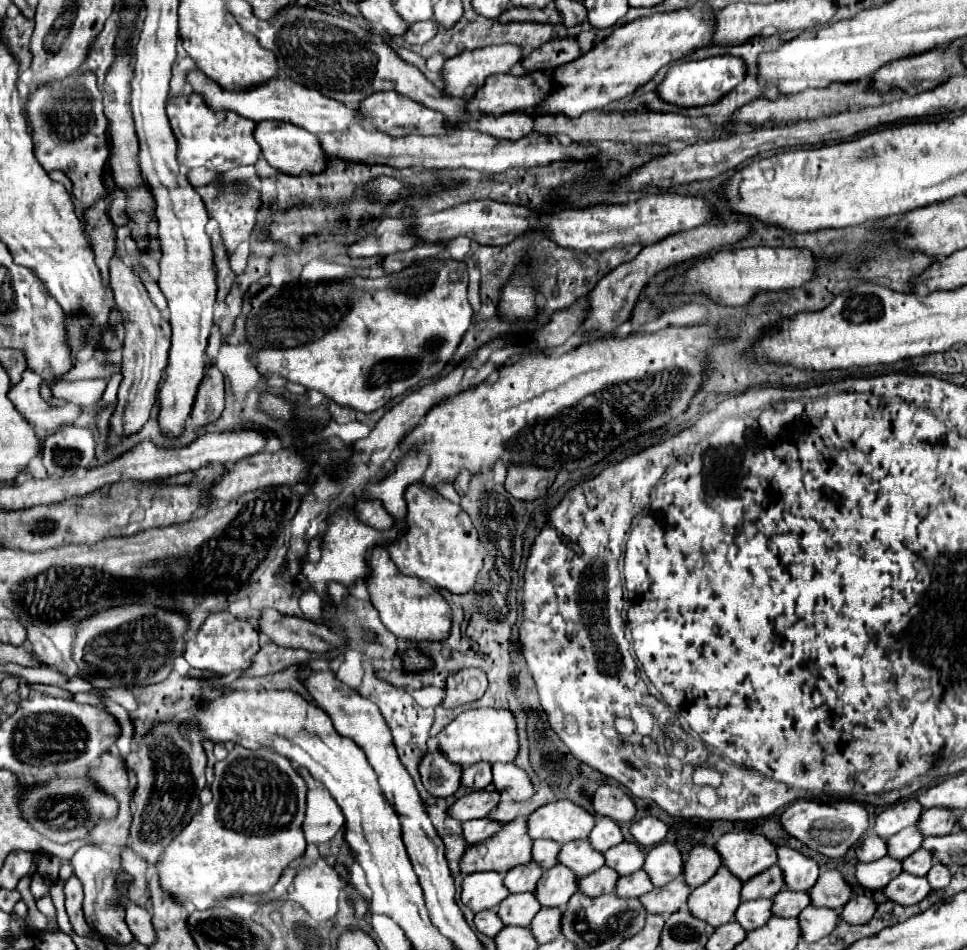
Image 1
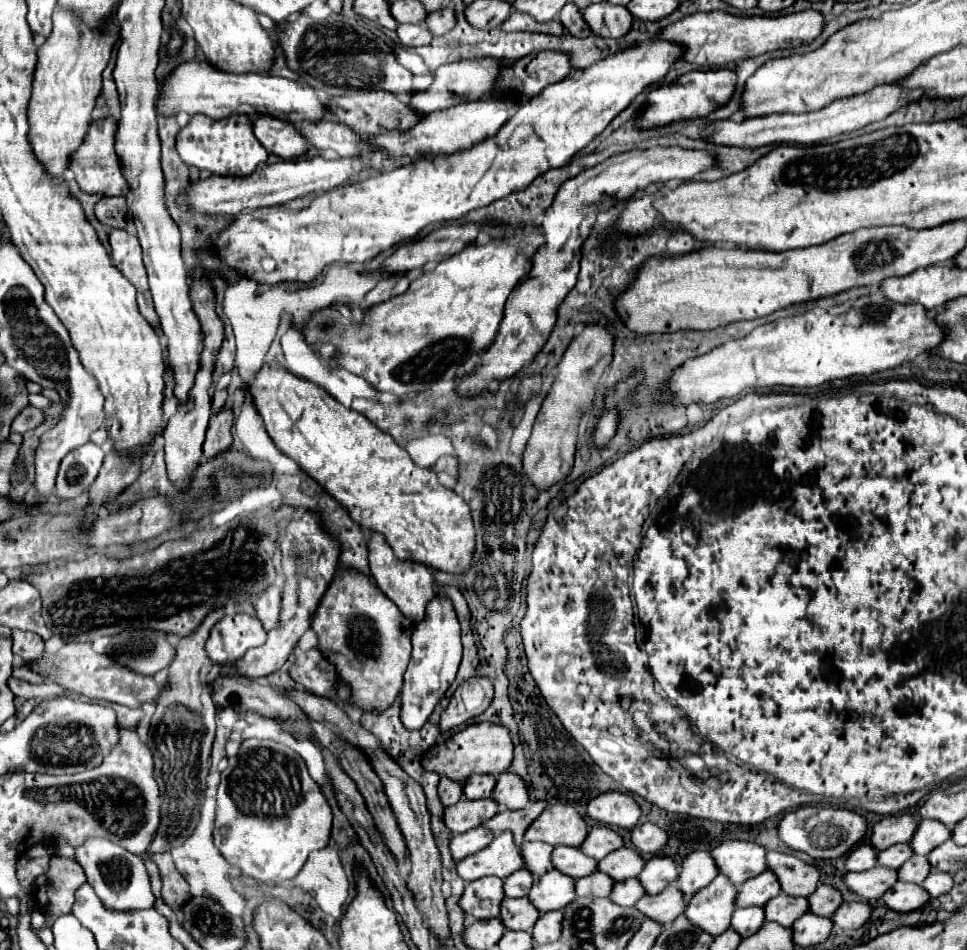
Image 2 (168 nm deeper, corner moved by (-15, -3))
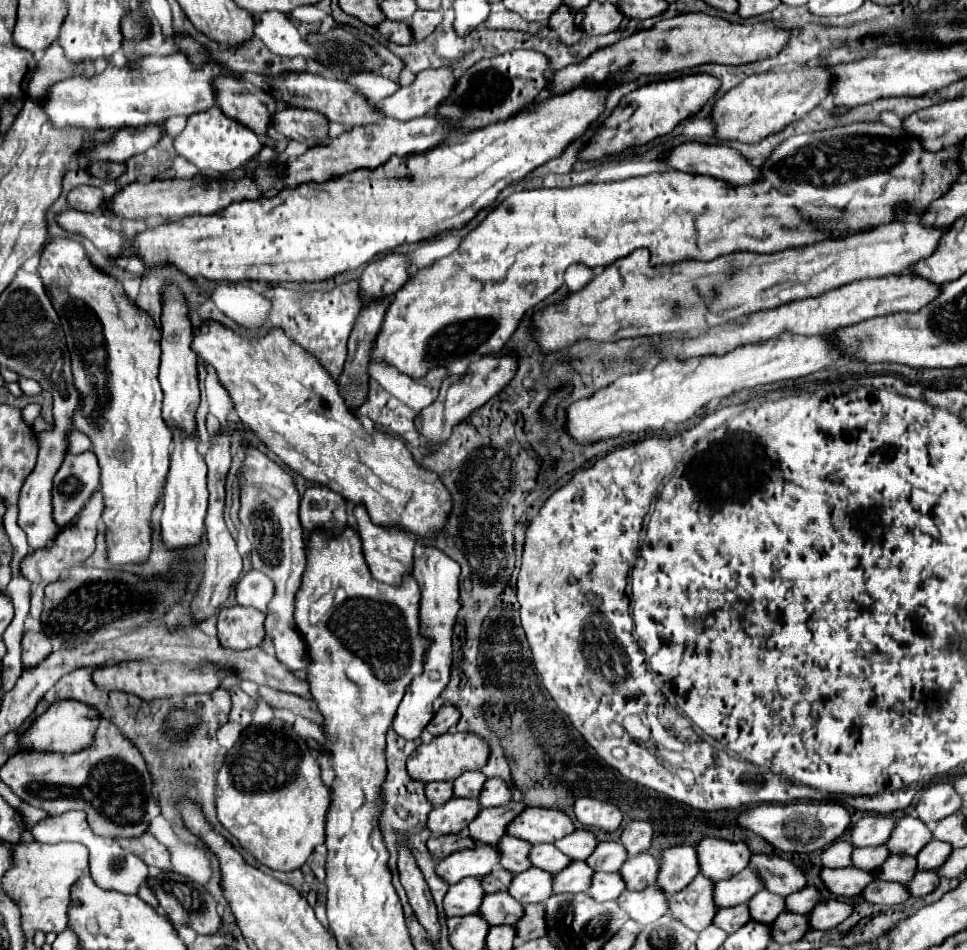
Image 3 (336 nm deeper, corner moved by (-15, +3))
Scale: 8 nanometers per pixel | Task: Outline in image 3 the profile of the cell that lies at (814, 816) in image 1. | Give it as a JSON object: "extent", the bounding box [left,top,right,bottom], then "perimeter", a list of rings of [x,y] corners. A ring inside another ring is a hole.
{"extent":[737,802,851,852],"perimeter":[[[793,802],[793,804],[761,804],[737,818],[739,826],[763,836],[783,852],[815,852],[833,844],[851,824],[851,814],[845,806],[833,802]]]}

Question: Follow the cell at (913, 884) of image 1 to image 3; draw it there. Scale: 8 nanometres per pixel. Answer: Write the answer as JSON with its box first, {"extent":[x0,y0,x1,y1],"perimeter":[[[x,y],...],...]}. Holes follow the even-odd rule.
{"extent":[863,880,911,906],"perimeter":[[[873,880],[865,890],[863,898],[873,904],[881,906],[893,906],[893,904],[905,904],[911,898],[911,892],[897,882],[883,882],[883,880]]]}

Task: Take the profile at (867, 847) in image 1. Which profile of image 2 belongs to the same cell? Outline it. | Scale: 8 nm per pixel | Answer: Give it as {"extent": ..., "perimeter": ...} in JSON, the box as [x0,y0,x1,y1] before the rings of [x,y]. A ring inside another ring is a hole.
{"extent":[845,842,875,870],"perimeter":[[[867,842],[857,844],[849,856],[845,858],[845,870],[867,870],[875,866],[875,848],[871,848]]]}

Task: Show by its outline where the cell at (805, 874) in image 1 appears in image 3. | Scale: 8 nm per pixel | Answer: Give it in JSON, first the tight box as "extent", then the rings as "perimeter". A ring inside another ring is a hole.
{"extent":[749,854,807,896],"perimeter":[[[753,854],[749,860],[749,866],[759,872],[765,888],[775,894],[787,896],[807,886],[803,868],[799,868],[789,860],[779,858],[777,854]]]}

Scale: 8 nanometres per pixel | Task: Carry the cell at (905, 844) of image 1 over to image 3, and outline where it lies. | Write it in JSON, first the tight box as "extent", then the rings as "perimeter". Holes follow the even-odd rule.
{"extent":[853,846,889,870],"perimeter":[[[873,846],[873,848],[855,848],[853,850],[853,866],[861,870],[877,870],[885,860],[887,860],[889,850],[887,846]]]}

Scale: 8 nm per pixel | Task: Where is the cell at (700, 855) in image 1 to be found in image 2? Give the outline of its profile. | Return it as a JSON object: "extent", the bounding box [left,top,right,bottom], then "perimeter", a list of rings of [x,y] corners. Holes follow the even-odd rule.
{"extent":[675,850,717,900],"perimeter":[[[697,850],[697,852],[689,852],[687,856],[681,858],[679,876],[677,876],[675,884],[681,890],[681,894],[685,896],[685,900],[689,900],[699,888],[707,886],[715,876],[717,876],[715,862],[711,860],[709,852]]]}

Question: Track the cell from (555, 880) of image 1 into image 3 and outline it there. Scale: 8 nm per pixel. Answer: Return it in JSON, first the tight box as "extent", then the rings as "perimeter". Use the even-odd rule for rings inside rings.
{"extent":[509,866,553,906],"perimeter":[[[533,866],[513,878],[509,894],[523,906],[547,902],[547,898],[553,894],[551,882],[553,882],[553,876],[547,874],[547,870],[539,870]]]}

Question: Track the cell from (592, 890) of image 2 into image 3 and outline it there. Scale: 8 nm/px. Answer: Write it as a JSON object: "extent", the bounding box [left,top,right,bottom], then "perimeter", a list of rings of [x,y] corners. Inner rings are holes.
{"extent":[553,860,595,894],"perimeter":[[[573,860],[565,870],[555,874],[555,880],[553,880],[555,894],[585,892],[587,886],[591,884],[591,874],[595,874],[595,870],[591,870],[591,866],[587,866],[587,862]]]}

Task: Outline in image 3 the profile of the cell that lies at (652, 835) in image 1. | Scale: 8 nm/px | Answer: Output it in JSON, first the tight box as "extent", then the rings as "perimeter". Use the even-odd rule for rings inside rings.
{"extent":[621,820,653,856],"perimeter":[[[641,820],[629,822],[621,834],[621,842],[631,856],[647,852],[651,840],[653,840],[653,828],[649,822],[641,822]]]}

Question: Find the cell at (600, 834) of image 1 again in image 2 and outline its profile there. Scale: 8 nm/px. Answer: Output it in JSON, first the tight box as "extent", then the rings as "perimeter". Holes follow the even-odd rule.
{"extent":[581,826,623,860],"perimeter":[[[593,826],[593,828],[589,828],[587,838],[581,844],[581,852],[587,854],[589,858],[599,860],[621,846],[623,846],[623,838],[615,830],[607,828],[607,826]]]}

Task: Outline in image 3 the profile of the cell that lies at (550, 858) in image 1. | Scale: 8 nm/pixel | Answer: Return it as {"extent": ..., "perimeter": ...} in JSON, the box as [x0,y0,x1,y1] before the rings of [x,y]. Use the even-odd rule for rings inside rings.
{"extent":[497,834,531,874],"perimeter":[[[507,834],[507,838],[501,838],[497,848],[501,854],[501,866],[511,870],[513,874],[531,868],[531,860],[527,860],[527,850],[531,850],[529,842],[523,842],[521,838],[511,838]]]}

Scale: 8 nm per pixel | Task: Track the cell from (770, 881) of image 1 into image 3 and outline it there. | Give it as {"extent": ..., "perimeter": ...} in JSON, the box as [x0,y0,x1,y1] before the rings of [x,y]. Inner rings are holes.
{"extent":[715,870,763,906],"perimeter":[[[741,870],[735,878],[715,882],[715,904],[717,906],[737,906],[749,902],[759,890],[763,890],[763,882],[755,870]]]}

